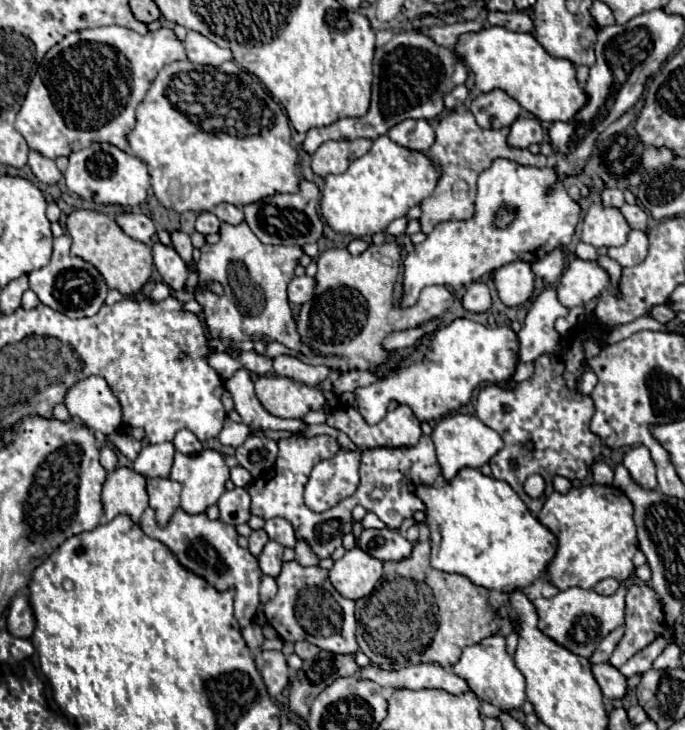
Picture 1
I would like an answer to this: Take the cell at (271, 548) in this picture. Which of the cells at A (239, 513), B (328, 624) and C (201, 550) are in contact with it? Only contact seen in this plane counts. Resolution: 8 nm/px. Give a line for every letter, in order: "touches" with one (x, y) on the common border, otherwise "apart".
A: apart
B: touches (280, 570)
C: touches (259, 566)

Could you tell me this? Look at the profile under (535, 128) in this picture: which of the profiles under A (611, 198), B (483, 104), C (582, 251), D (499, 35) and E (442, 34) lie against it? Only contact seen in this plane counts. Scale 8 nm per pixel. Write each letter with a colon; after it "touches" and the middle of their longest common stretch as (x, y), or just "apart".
A: apart
B: touches (514, 120)
C: apart
D: touches (536, 118)
E: apart

